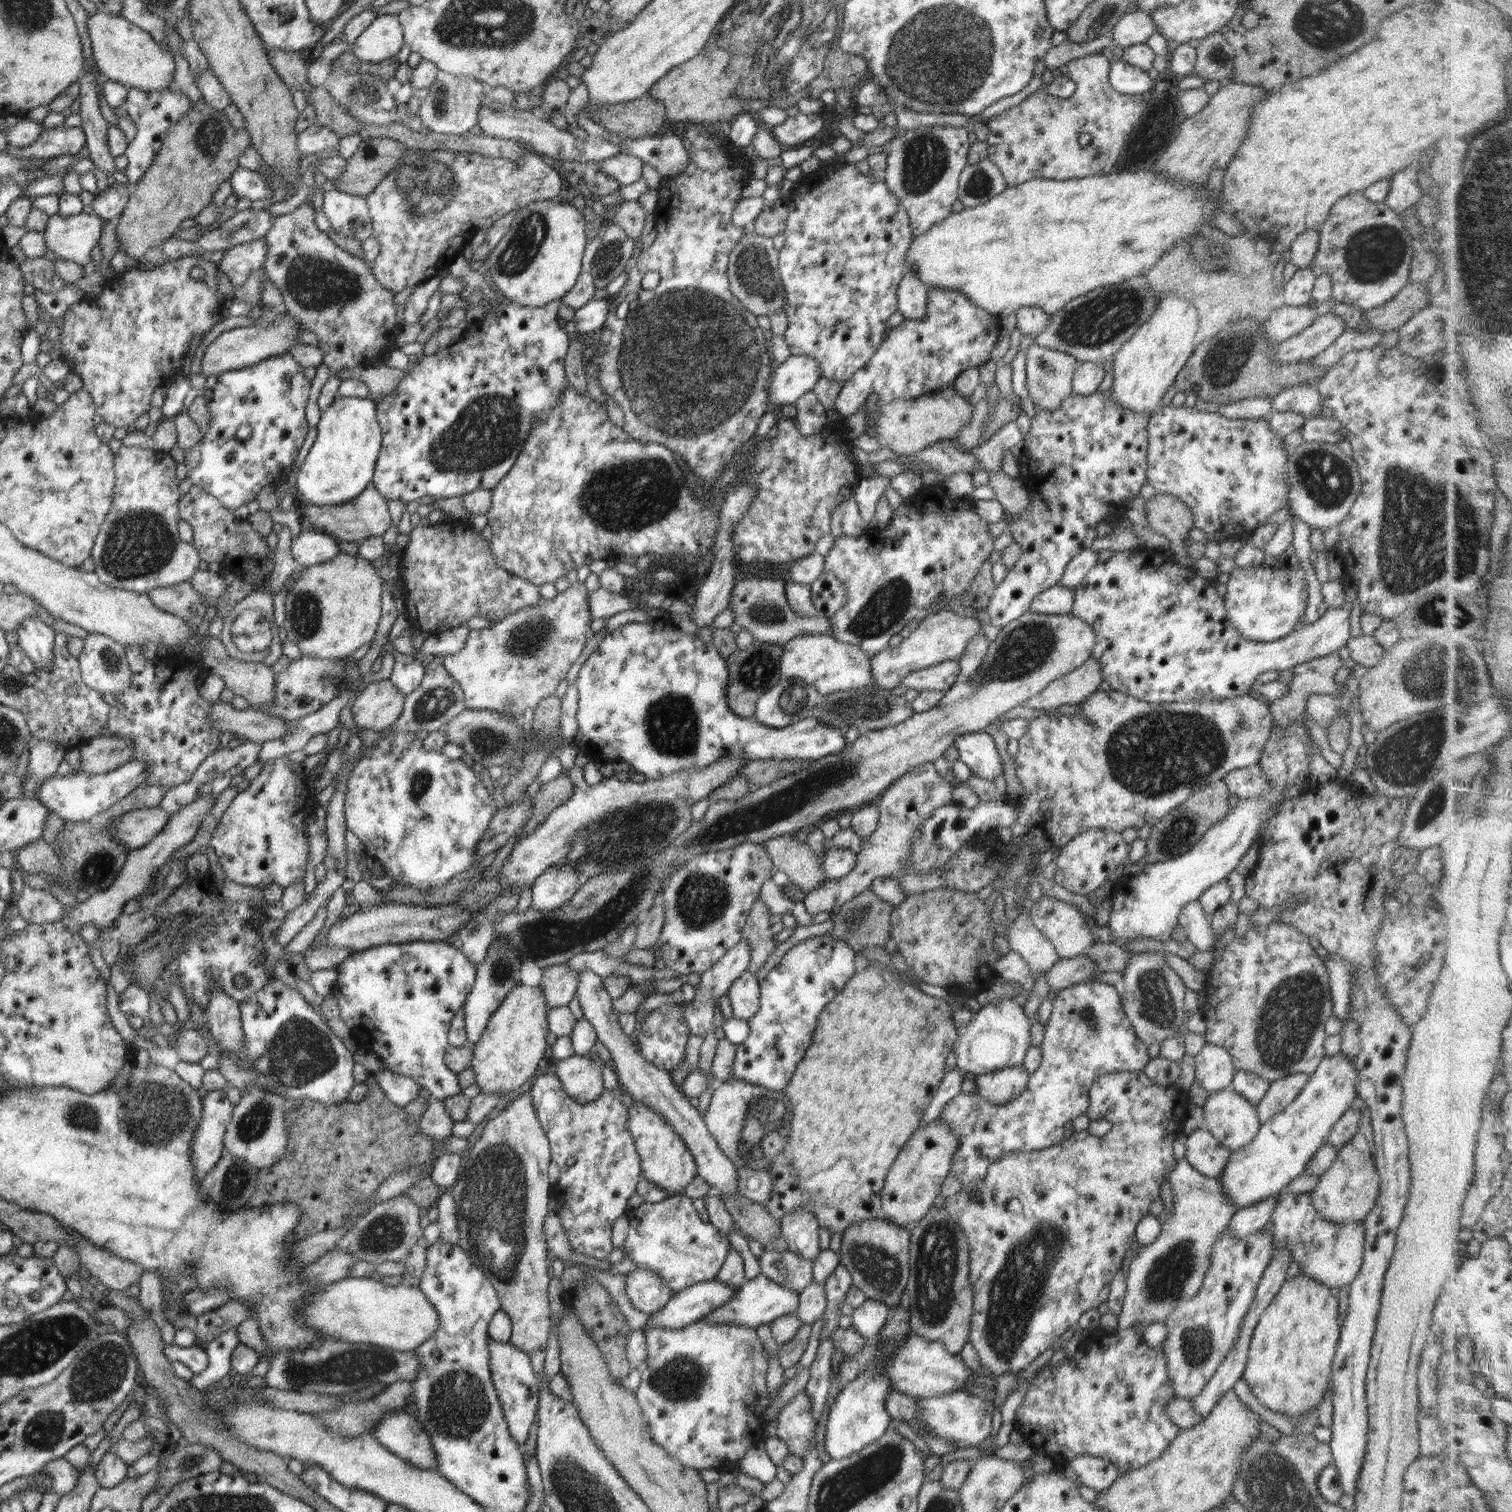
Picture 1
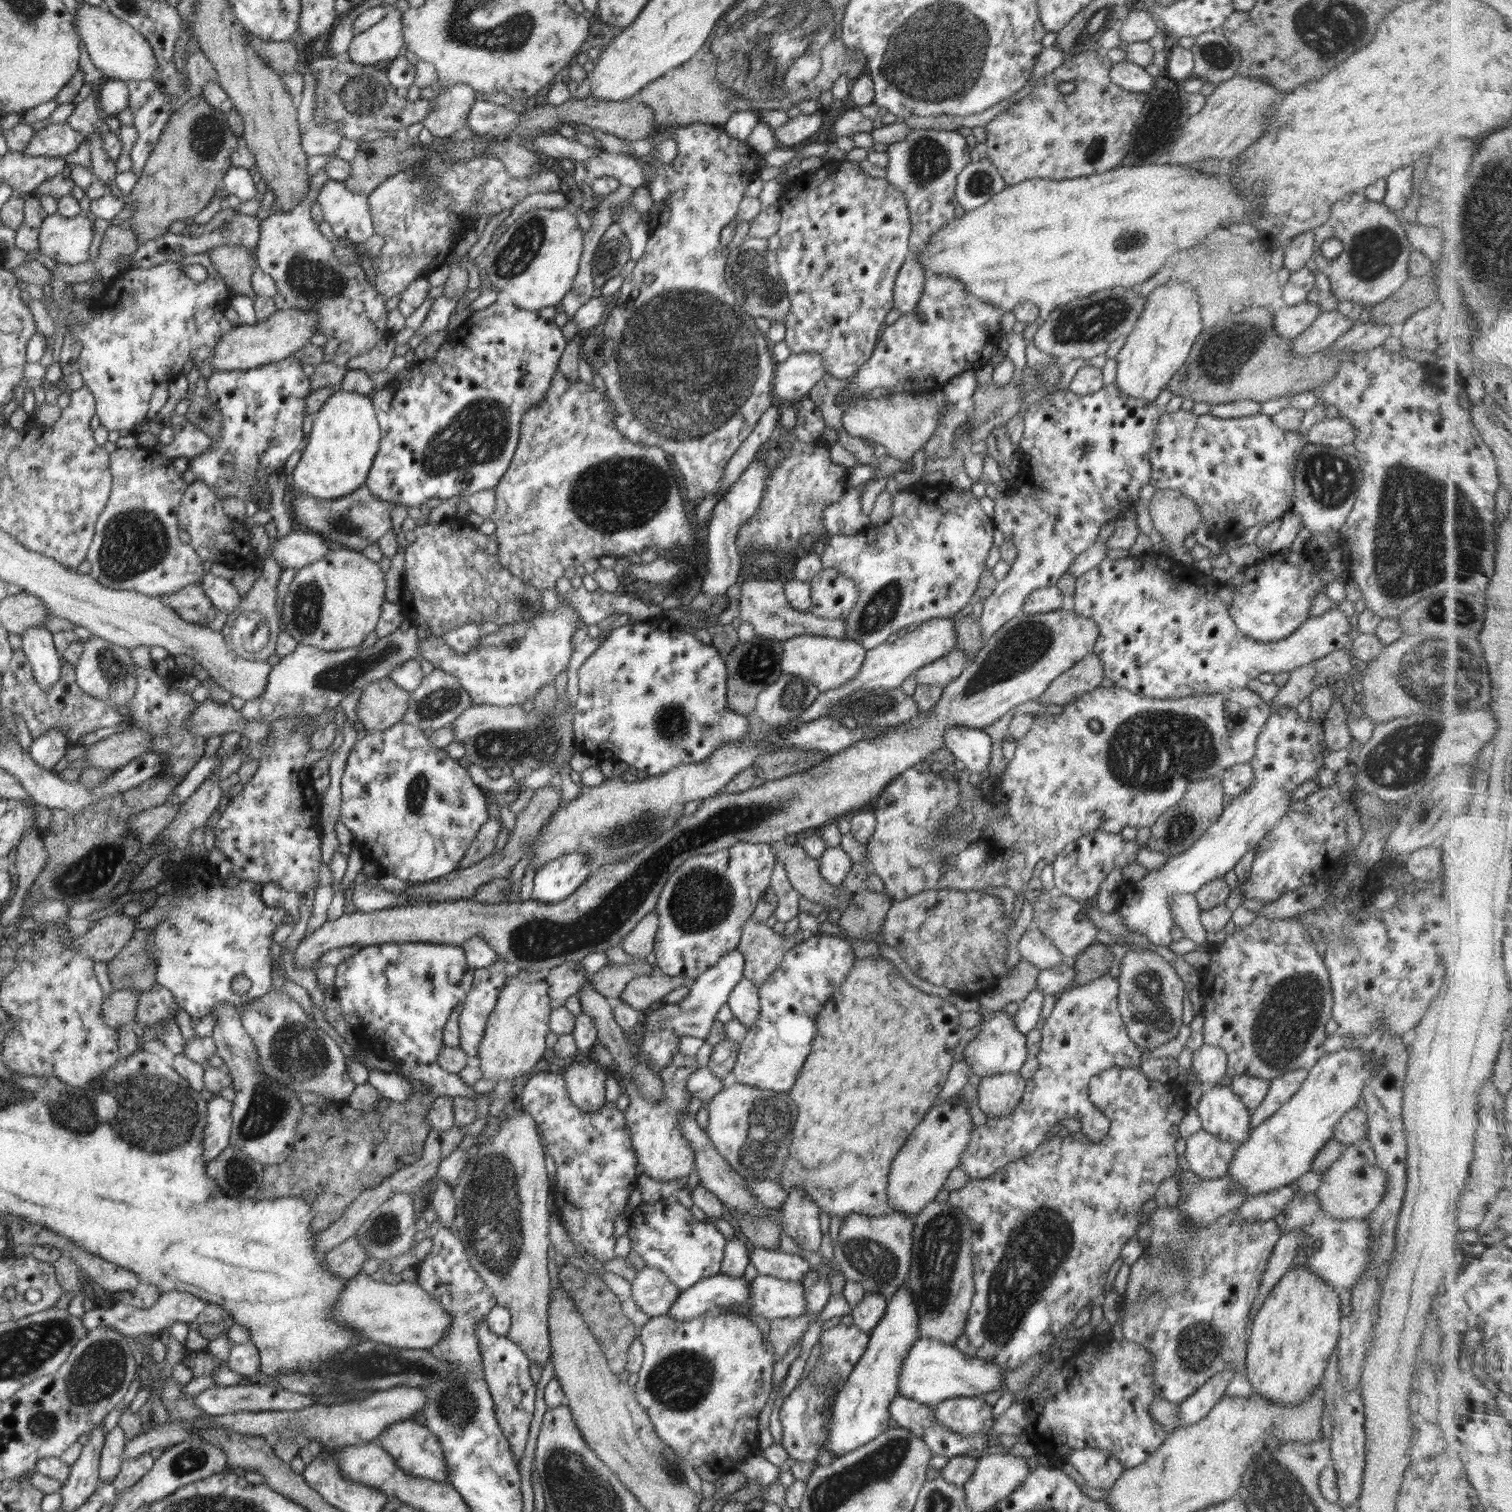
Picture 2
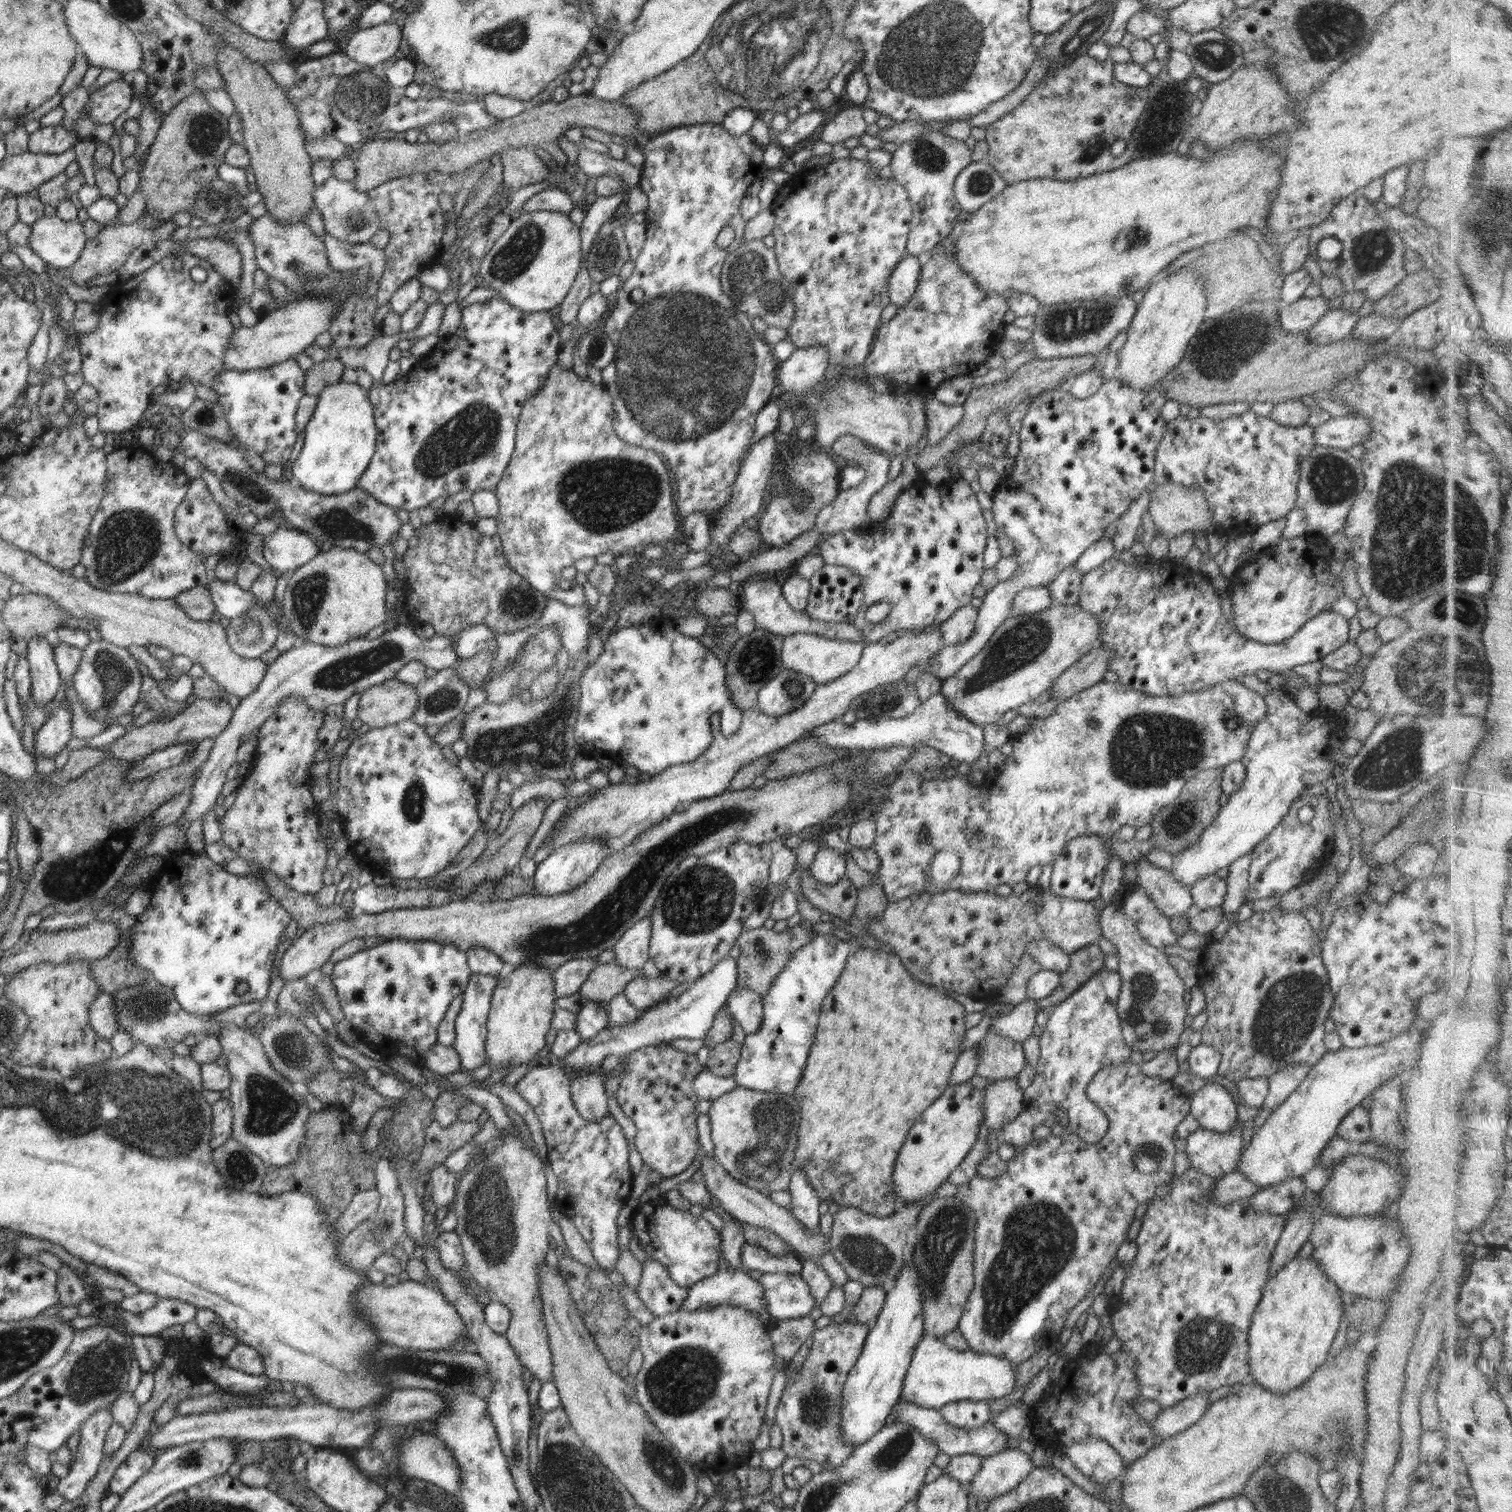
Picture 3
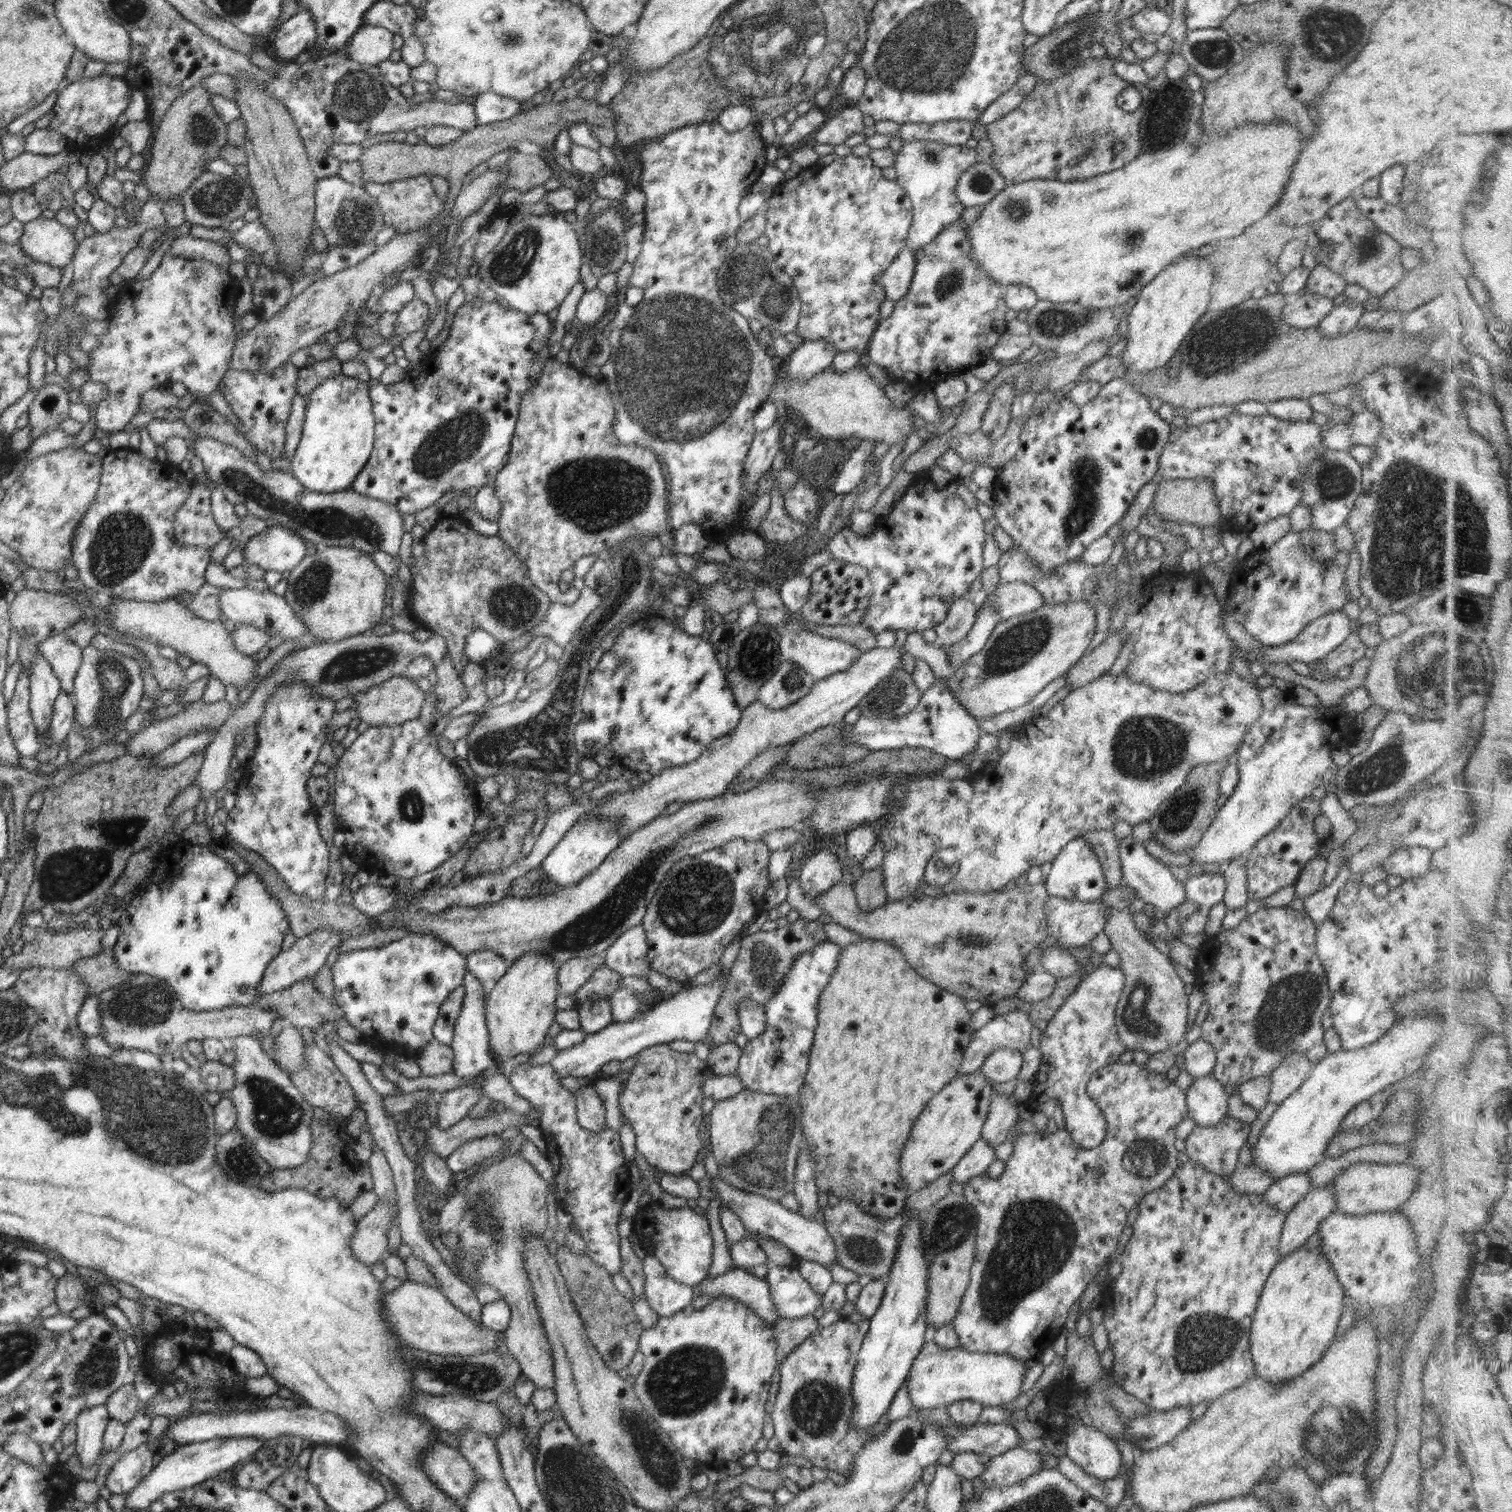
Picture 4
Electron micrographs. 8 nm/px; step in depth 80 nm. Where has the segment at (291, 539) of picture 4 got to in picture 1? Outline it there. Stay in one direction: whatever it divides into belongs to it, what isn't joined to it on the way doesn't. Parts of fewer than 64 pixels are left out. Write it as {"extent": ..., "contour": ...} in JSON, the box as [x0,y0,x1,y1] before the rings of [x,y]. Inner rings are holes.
{"extent":[292,532,342,567],"contour":[[[302,532],[292,539],[292,557],[298,566],[310,567],[330,562],[334,556],[342,554],[338,540],[327,533]]]}

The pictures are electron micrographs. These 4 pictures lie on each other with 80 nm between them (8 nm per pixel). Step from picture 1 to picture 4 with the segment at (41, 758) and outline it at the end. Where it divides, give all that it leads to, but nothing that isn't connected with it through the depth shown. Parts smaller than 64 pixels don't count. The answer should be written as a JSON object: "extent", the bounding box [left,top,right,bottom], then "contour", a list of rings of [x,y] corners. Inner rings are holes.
{"extent":[42,691,75,748],"contour":[[[62,691],[57,696],[53,706],[53,713],[47,730],[47,740],[42,746],[48,748],[53,744],[60,744],[66,740],[66,736],[72,730],[72,723],[75,716],[75,705],[72,703],[70,693]]]}

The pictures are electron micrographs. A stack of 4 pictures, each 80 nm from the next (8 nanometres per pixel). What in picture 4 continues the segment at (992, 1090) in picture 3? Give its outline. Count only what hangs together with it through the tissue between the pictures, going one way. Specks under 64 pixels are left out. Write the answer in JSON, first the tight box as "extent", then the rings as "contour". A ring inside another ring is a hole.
{"extent":[981,1092,1019,1147],"contour":[[[996,1092],[991,1096],[987,1119],[981,1130],[981,1137],[990,1147],[997,1147],[1009,1138],[1009,1130],[1017,1124],[1019,1104],[1013,1094],[1009,1097]]]}

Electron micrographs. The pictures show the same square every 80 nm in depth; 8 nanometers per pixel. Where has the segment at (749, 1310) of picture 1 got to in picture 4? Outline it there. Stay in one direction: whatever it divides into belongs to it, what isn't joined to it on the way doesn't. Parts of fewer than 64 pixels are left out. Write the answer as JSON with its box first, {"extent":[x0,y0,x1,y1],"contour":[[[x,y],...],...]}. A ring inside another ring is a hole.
{"extent":[765,1265,823,1318],"contour":[[[773,1265],[768,1269],[765,1281],[769,1284],[770,1295],[774,1301],[775,1307],[780,1317],[802,1318],[812,1315],[814,1310],[821,1305],[823,1301],[820,1294],[816,1294],[805,1278],[796,1268]]]}

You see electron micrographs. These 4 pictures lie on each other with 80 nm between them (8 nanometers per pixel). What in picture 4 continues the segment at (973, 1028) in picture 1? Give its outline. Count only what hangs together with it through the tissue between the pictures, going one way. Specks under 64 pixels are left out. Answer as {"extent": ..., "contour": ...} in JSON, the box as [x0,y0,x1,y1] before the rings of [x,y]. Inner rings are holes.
{"extent":[979,1049,1023,1083],"contour":[[[996,1049],[986,1057],[979,1070],[991,1083],[1006,1083],[1018,1077],[1023,1064],[1022,1053],[1012,1049]]]}

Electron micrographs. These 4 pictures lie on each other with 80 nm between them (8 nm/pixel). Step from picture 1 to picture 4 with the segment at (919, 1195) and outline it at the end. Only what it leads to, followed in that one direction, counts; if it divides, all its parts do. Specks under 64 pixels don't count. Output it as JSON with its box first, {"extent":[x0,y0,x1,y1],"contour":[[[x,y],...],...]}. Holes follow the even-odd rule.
{"extent":[900,1070,996,1189],"contour":[[[980,1070],[974,1074],[956,1076],[934,1095],[912,1127],[900,1156],[900,1174],[907,1187],[923,1189],[941,1174],[951,1171],[981,1137],[991,1096],[996,1093]]]}

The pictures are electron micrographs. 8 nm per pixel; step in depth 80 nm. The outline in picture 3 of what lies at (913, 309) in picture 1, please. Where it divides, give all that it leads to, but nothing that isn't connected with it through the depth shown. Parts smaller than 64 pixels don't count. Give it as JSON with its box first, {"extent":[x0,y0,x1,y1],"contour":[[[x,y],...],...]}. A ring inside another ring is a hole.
{"extent":[889,253,920,307],"contour":[[[906,253],[902,260],[898,262],[890,275],[889,297],[892,304],[901,307],[914,294],[920,276],[920,262],[918,257]]]}

